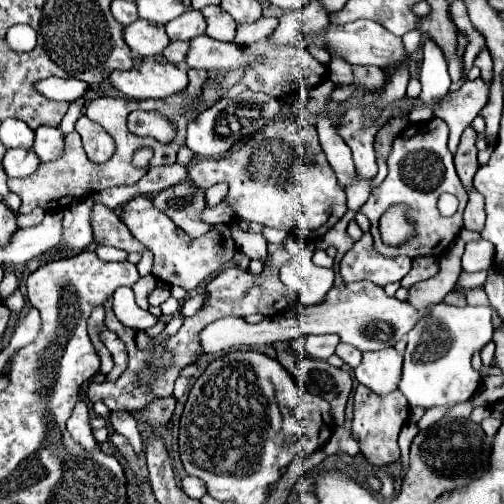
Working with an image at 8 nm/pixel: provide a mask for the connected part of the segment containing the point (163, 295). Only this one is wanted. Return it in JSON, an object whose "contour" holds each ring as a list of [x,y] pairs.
{"contour":[[[155,288],[155,290],[149,294],[149,304],[151,304],[151,306],[161,306],[169,296],[171,296],[169,288]]]}

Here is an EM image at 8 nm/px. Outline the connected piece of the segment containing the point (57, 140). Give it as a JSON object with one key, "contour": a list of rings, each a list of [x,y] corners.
{"contour":[[[41,126],[35,130],[35,144],[33,150],[39,156],[41,162],[49,162],[61,156],[61,148],[63,148],[63,134],[59,128],[51,128],[51,126]]]}

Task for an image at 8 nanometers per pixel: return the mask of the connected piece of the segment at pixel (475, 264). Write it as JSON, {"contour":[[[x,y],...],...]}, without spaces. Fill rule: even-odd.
{"contour":[[[479,240],[479,242],[469,242],[465,246],[463,254],[463,270],[467,272],[479,272],[488,270],[493,266],[495,260],[495,248],[489,240]]]}

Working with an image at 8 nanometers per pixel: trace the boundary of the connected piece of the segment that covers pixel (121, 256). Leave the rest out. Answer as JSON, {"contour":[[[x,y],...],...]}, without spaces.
{"contour":[[[97,246],[95,252],[103,262],[123,262],[123,260],[127,260],[127,254],[119,248],[113,248],[113,246]]]}

